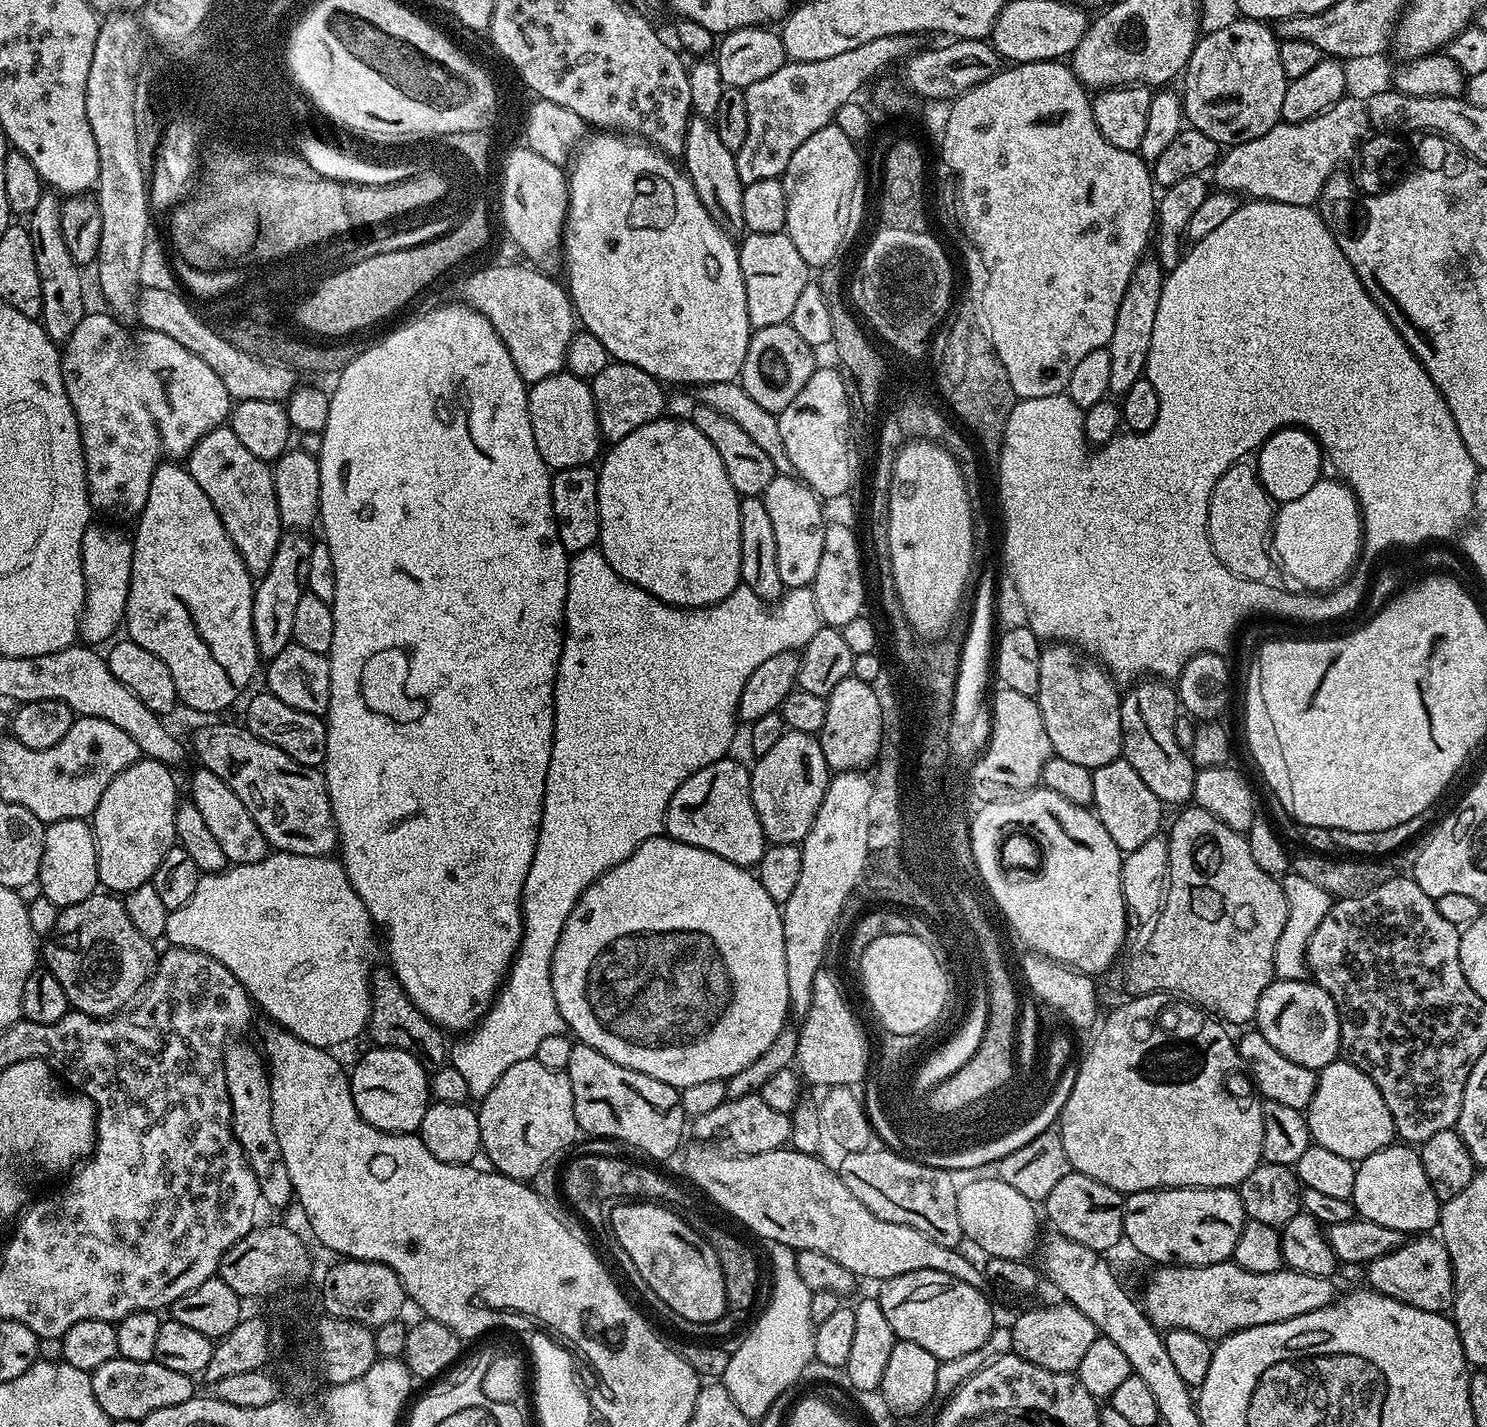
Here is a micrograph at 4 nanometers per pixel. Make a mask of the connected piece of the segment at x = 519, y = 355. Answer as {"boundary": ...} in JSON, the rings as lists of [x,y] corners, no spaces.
{"boundary":[[[520,264],[484,266],[476,277],[463,281],[462,287],[463,299],[494,326],[506,350],[510,350],[518,374],[531,386],[565,367],[578,321],[567,287],[559,279],[551,280],[546,273],[539,272],[536,269],[539,267],[528,267],[532,268],[523,268]]]}

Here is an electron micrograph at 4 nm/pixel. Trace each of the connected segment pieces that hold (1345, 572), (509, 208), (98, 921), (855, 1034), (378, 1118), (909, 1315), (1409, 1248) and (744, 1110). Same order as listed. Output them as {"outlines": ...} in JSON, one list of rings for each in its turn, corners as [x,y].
{"outlines":[[[[1321,478],[1303,496],[1283,503],[1277,509],[1272,525],[1272,550],[1287,572],[1306,587],[1303,589],[1328,592],[1343,584],[1357,567],[1356,559],[1362,556],[1362,517],[1360,506],[1356,503],[1356,493],[1337,479]]],[[[526,146],[506,152],[504,204],[498,208],[504,216],[504,228],[508,236],[529,256],[529,261],[548,260],[559,253],[564,234],[564,217],[568,210],[568,181],[561,165],[546,162],[542,154],[534,154]]],[[[104,890],[96,891],[90,898],[74,906],[61,908],[56,930],[47,937],[45,944],[48,945],[45,948],[43,945],[42,960],[48,963],[45,964],[47,971],[52,972],[58,982],[62,982],[69,1005],[88,1016],[111,1018],[123,1013],[143,993],[158,963],[158,952],[152,949],[155,948],[153,941],[138,934],[134,922],[130,922],[130,914],[126,914],[123,899]]],[[[821,970],[813,980],[813,1000],[802,1023],[794,1061],[799,1075],[807,1083],[809,1080],[812,1084],[821,1084],[824,1090],[856,1086],[868,1072],[868,1040],[839,982],[827,970]]],[[[369,1047],[369,1052],[356,1064],[356,1069],[351,1069],[350,1083],[352,1085],[352,1101],[360,1117],[370,1126],[380,1132],[395,1132],[397,1134],[412,1134],[419,1129],[422,1114],[426,1114],[430,1103],[430,1072],[423,1068],[406,1050],[397,1048]]],[[[918,1270],[898,1274],[898,1278],[883,1281],[879,1288],[882,1314],[886,1314],[892,1333],[901,1340],[918,1342],[918,1346],[930,1350],[930,1354],[941,1362],[976,1350],[992,1333],[992,1308],[983,1291],[966,1282],[958,1282],[958,1278],[950,1278],[950,1274]]],[[[1432,1234],[1405,1239],[1392,1252],[1367,1265],[1368,1280],[1375,1291],[1427,1312],[1447,1313],[1454,1298],[1454,1274],[1446,1246]]],[[[758,1094],[738,1097],[737,1100],[727,1099],[722,1106],[710,1110],[710,1114],[695,1117],[694,1124],[697,1141],[715,1142],[733,1153],[745,1156],[785,1147],[792,1139],[791,1115],[766,1106],[766,1102]]]]}

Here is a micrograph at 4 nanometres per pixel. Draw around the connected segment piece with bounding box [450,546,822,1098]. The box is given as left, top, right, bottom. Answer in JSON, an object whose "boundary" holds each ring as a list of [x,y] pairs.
{"boundary":[[[593,546],[585,552],[575,553],[568,562],[568,589],[566,590],[566,606],[564,607],[564,649],[560,655],[560,665],[556,667],[556,687],[554,689],[554,726],[552,727],[552,757],[546,774],[546,790],[544,791],[544,805],[540,819],[540,833],[538,842],[534,846],[534,858],[530,862],[530,870],[526,874],[524,889],[520,895],[522,909],[522,931],[520,933],[520,947],[512,957],[512,966],[508,969],[506,983],[495,993],[494,1003],[483,1013],[480,1025],[469,1034],[465,1040],[456,1044],[456,1049],[451,1049],[450,1064],[462,1074],[468,1087],[468,1095],[472,1098],[483,1098],[490,1094],[494,1082],[514,1066],[514,1062],[526,1062],[535,1057],[539,1044],[551,1036],[559,1036],[565,1031],[566,1025],[562,1014],[558,1010],[558,1002],[554,998],[552,985],[552,959],[554,950],[558,946],[558,938],[566,926],[566,918],[570,918],[570,910],[578,902],[578,898],[602,874],[606,874],[614,866],[618,866],[642,842],[661,835],[664,832],[664,819],[666,810],[670,806],[670,798],[674,798],[674,790],[690,778],[702,766],[710,766],[714,762],[725,759],[729,755],[728,747],[736,736],[738,725],[738,702],[742,698],[742,686],[746,686],[746,678],[766,662],[766,658],[774,658],[783,652],[803,649],[814,634],[822,627],[818,614],[818,606],[814,602],[811,587],[790,588],[781,595],[780,599],[771,604],[763,600],[754,590],[743,586],[735,588],[726,599],[708,608],[685,610],[674,608],[670,604],[663,604],[656,600],[650,593],[642,591],[636,584],[629,584],[627,580],[618,575],[606,562],[604,553],[599,547]]]}

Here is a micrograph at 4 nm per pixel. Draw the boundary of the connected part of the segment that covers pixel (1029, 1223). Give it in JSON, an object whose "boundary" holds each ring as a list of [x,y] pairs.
{"boundary":[[[980,1174],[977,1180],[968,1180],[965,1184],[961,1183],[957,1187],[956,1193],[958,1194],[958,1222],[962,1222],[962,1230],[964,1231],[964,1236],[967,1239],[972,1239],[978,1247],[981,1248],[985,1253],[983,1254],[988,1258],[1010,1258],[1011,1260],[1028,1260],[1031,1257],[1031,1252],[1038,1248],[1038,1240],[1036,1244],[1036,1212],[1038,1216],[1037,1205],[1030,1199],[1026,1198],[1026,1194],[1021,1194],[1018,1190],[1014,1190],[1014,1186],[1010,1186],[1007,1182],[1002,1182],[997,1180],[995,1175],[992,1174]]]}

